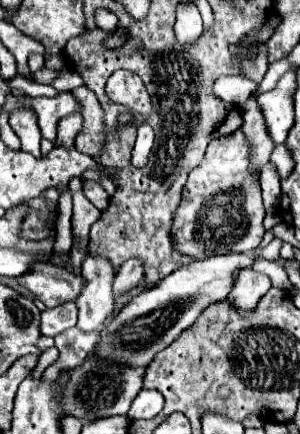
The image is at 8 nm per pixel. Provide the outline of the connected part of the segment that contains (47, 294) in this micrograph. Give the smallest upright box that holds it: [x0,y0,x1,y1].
[18,265,84,309]

